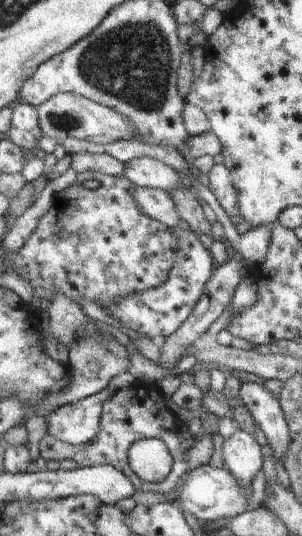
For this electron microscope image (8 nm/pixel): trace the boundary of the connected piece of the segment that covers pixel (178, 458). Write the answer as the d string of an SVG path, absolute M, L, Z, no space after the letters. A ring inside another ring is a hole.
M136 381L127 389L118 389L118 393L104 403L100 435L94 441L90 441L86 445L68 445L68 443L58 441L58 439L45 434L39 443L41 457L44 461L52 460L57 462L71 459L77 462L80 468L94 467L94 465L112 465L116 469L120 469L120 472L124 473L136 485L138 491L172 495L180 477L189 473L188 450L190 447L185 449L182 446L182 441L180 441L178 435L180 435L180 429L184 424L168 408L167 400L170 400L170 398L166 397L155 383ZM151 438L162 439L168 445L168 450L172 453L174 459L173 471L170 471L170 475L162 483L144 481L130 466L128 457L130 447L138 441Z

